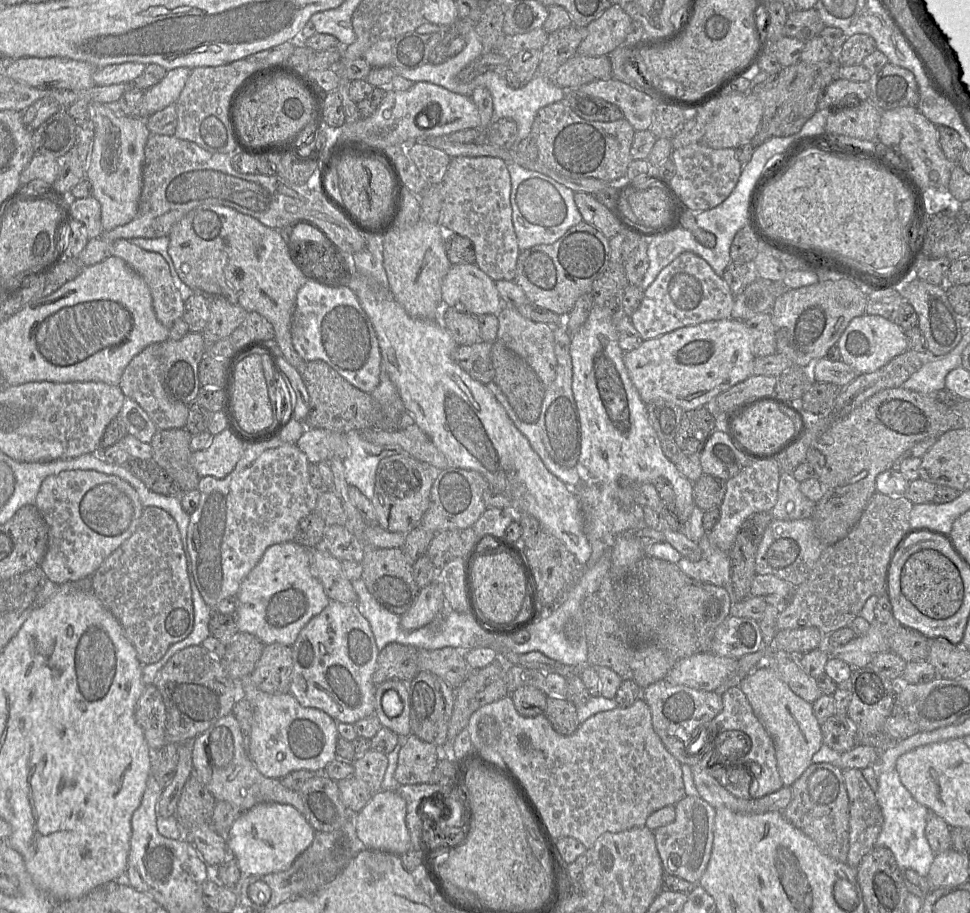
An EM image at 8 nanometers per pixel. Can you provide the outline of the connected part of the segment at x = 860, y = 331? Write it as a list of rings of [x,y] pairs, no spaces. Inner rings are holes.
[[[863,314],[853,318],[842,335],[837,347],[841,360],[857,373],[874,372],[908,349],[905,331],[896,323],[879,315]]]

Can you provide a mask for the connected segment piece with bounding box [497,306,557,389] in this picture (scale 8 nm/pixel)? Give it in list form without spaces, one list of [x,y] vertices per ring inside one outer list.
[[[505,306],[497,314],[497,340],[522,358],[536,373],[545,389],[555,380],[557,360],[554,351],[554,328],[546,323],[523,317],[515,307]]]

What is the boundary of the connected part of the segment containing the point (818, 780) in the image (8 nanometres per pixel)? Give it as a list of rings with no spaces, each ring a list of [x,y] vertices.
[[[812,763],[791,785],[791,800],[782,811],[784,818],[808,836],[831,859],[846,863],[849,851],[849,799],[842,770],[829,763]]]

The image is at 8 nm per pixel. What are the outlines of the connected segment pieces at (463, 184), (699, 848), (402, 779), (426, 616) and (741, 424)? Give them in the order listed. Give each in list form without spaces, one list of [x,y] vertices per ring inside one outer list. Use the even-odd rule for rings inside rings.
[[[453,157],[441,183],[442,207],[438,225],[446,233],[458,234],[473,243],[476,256],[475,264],[492,280],[514,281],[520,249],[512,220],[511,177],[507,163],[497,157]]]
[[[686,795],[674,805],[674,809],[674,821],[653,831],[656,848],[665,874],[698,885],[711,857],[715,808],[700,796]]]
[[[411,733],[398,753],[394,778],[399,785],[429,783],[441,756],[437,746]]]
[[[437,577],[420,589],[416,601],[400,617],[401,628],[413,631],[422,628],[438,617],[446,606],[443,588]]]
[[[765,401],[735,418],[733,429],[744,446],[755,452],[772,454],[793,440],[801,426],[778,405]]]

